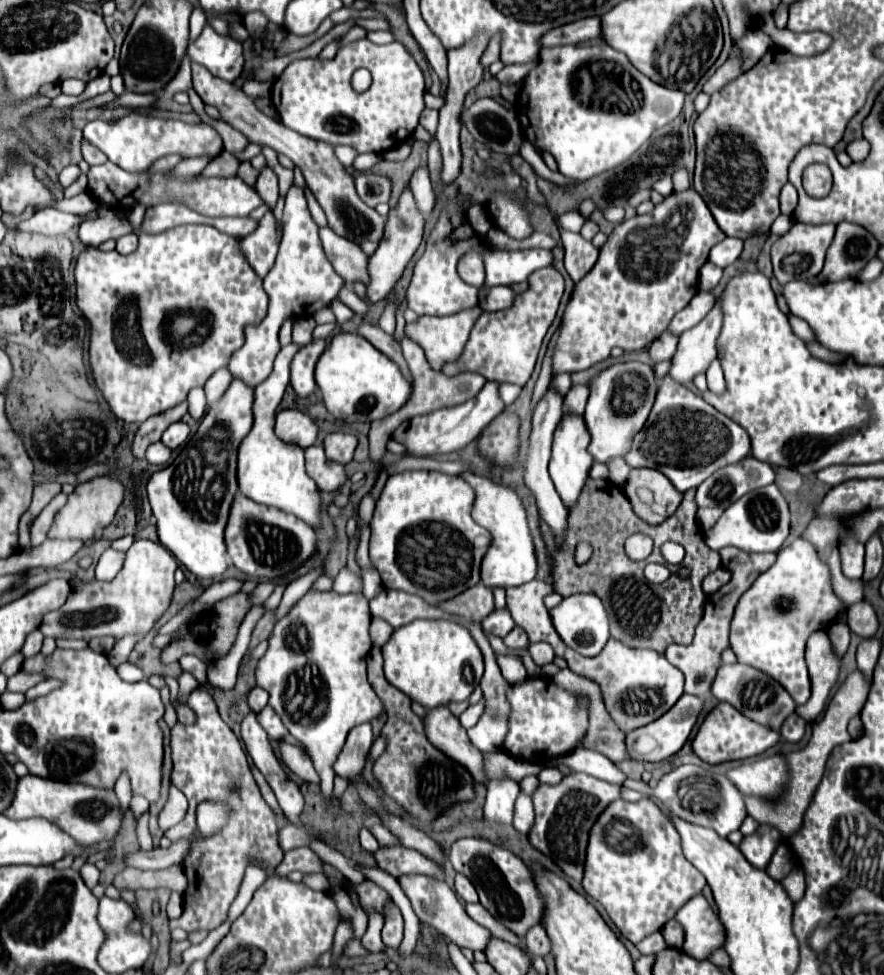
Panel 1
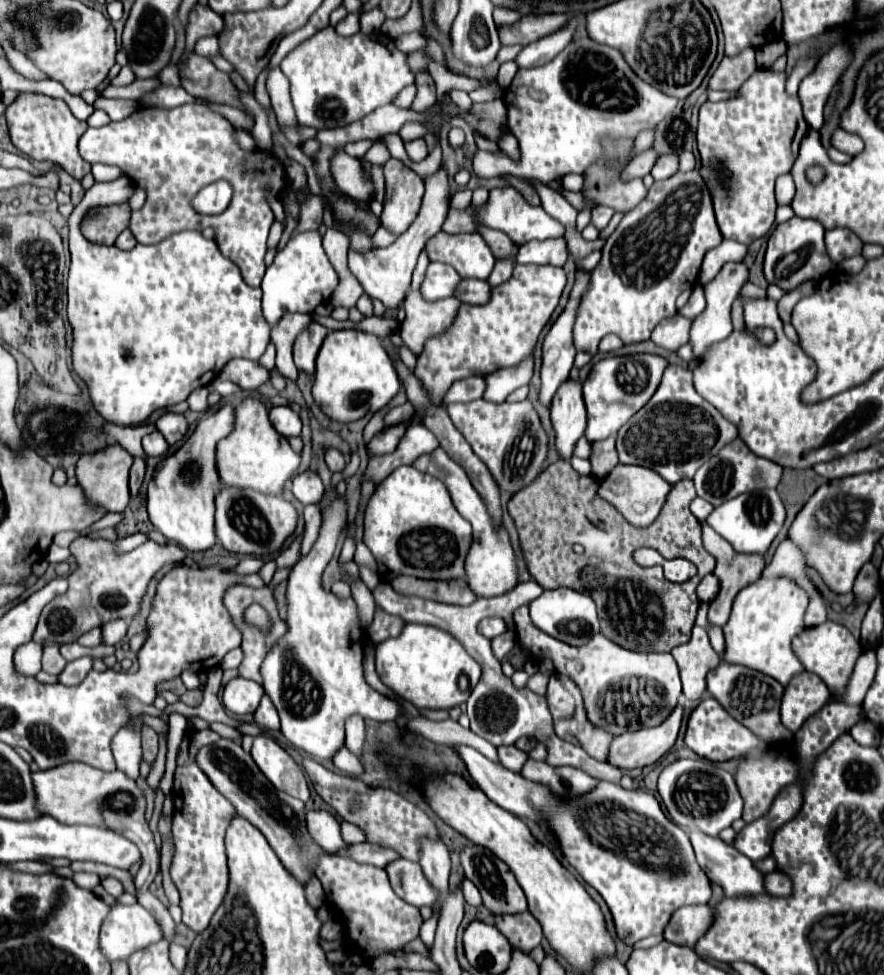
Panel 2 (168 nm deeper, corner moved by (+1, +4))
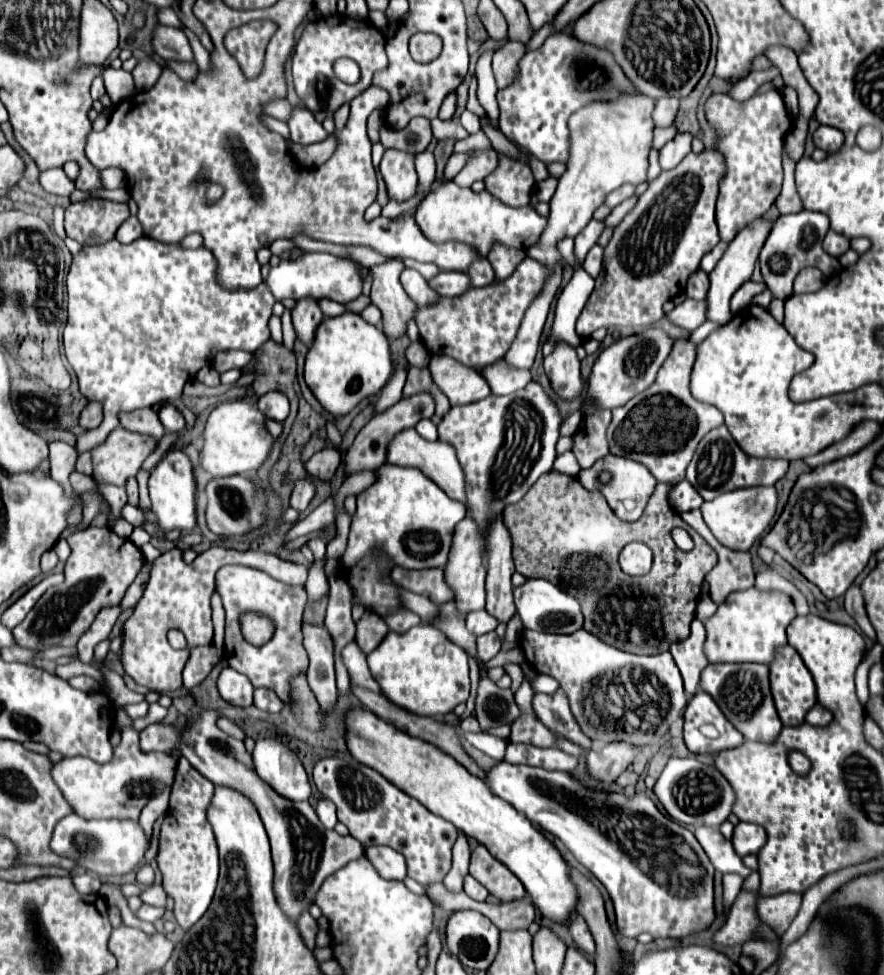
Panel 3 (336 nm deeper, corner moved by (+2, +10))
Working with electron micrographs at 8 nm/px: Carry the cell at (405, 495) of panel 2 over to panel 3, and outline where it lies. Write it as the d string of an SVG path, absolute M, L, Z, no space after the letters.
M385 462L379 466L377 484L357 496L357 512L351 520L349 546L341 556L347 568L357 566L365 554L381 552L403 568L445 568L453 544L455 526L465 518L465 506L451 500L421 470Z

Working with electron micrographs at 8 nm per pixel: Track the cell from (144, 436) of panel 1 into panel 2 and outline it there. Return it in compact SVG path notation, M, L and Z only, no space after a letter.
M134 458L132 470L130 470L130 496L136 496L140 492L144 480L144 462L140 458Z

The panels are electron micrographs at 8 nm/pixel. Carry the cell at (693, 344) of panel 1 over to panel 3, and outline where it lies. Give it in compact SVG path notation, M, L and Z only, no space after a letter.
M765 218L755 220L753 224L749 224L747 228L743 228L739 232L739 236L735 236L735 240L729 244L729 248L725 250L723 258L717 262L717 266L713 268L713 272L709 274L709 280L711 280L711 288L707 292L707 320L709 322L715 322L715 324L723 326L723 324L727 324L731 320L733 314L729 310L729 300L735 294L735 290L751 278L755 262L759 258L759 250L763 246L769 230L771 230L771 222L767 222Z

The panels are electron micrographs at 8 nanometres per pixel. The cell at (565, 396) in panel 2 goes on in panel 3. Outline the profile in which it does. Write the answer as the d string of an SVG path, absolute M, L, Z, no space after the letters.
M557 348L553 356L545 358L545 374L551 380L553 390L563 400L575 400L583 394L583 378L579 372L579 358L573 348Z

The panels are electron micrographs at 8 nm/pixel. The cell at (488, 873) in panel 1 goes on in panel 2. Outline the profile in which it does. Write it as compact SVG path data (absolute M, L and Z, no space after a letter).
M466 846L460 854L462 866L464 866L464 876L474 882L474 886L480 890L482 898L484 898L484 906L492 912L492 914L518 914L522 910L526 910L526 896L520 888L520 884L516 882L514 874L510 872L510 868L500 860L494 858L494 854L488 848L482 846Z

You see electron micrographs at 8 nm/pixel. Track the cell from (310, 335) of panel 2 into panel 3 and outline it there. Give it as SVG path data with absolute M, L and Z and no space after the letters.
M299 300L297 306L291 312L293 318L293 328L297 338L309 346L315 338L317 326L323 322L323 312L317 306L317 300Z

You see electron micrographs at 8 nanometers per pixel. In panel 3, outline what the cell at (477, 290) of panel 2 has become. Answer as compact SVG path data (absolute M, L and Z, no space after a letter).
M441 272L433 280L429 280L441 296L461 296L471 288L471 280L465 272Z

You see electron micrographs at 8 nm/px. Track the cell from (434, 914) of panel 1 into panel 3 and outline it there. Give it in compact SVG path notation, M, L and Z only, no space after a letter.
M369 846L365 856L369 858L369 862L373 862L373 866L377 868L377 872L387 878L387 880L399 880L403 882L407 878L407 864L405 858L395 852L389 846Z

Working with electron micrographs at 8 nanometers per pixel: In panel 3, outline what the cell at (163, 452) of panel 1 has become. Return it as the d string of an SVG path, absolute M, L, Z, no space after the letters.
M141 408L141 412L127 412L125 416L121 416L121 426L129 432L151 436L153 440L161 440L161 436L165 434L159 416L151 408Z

